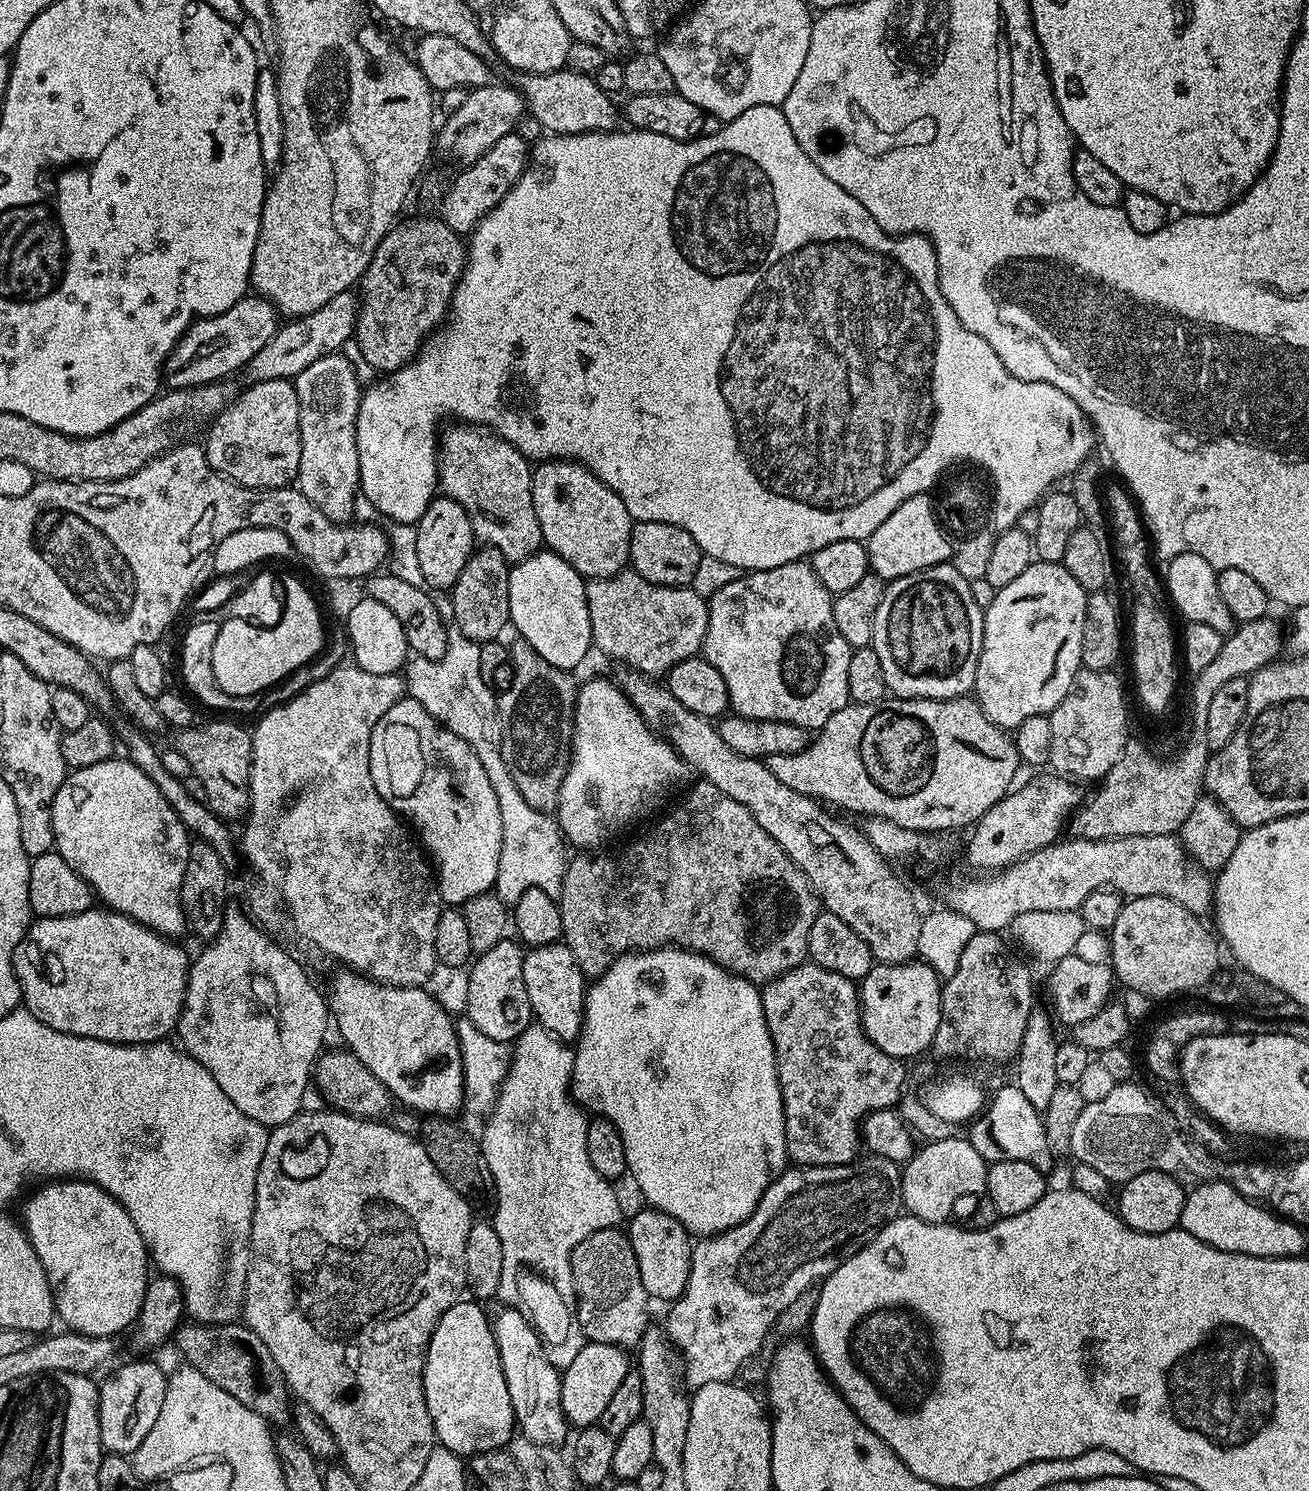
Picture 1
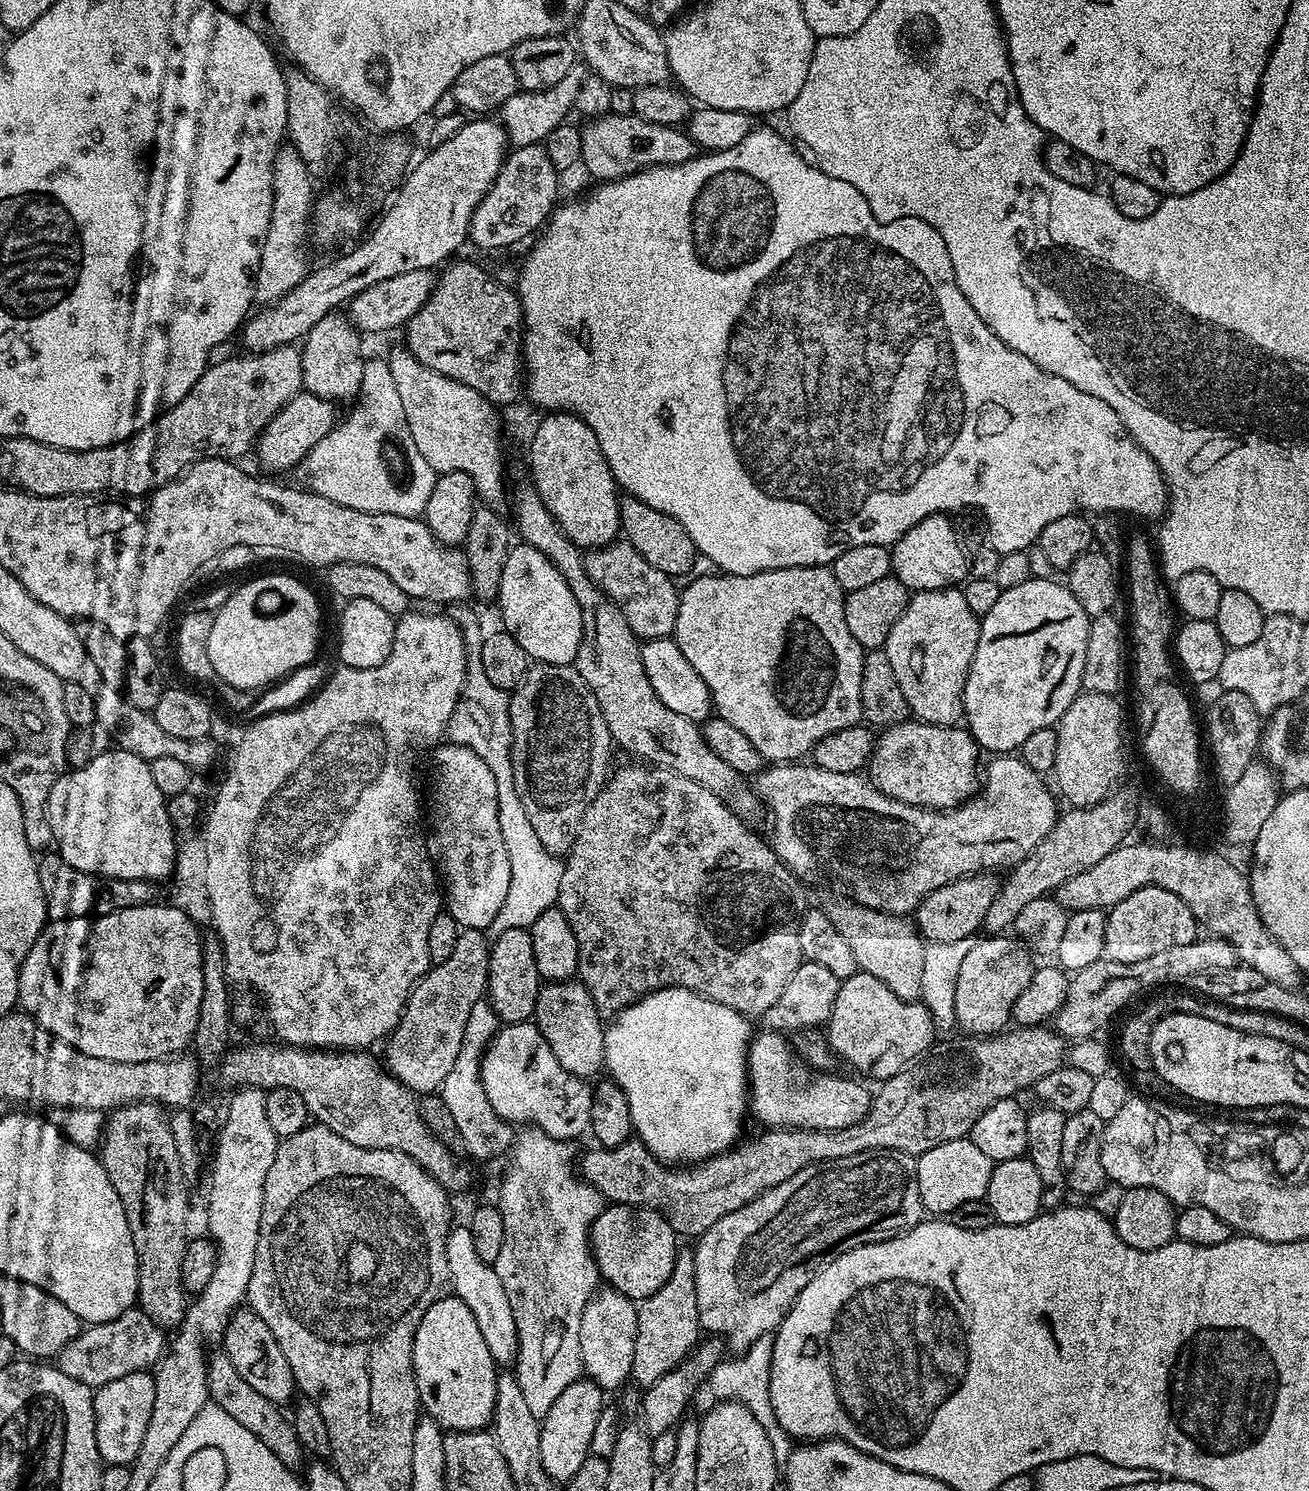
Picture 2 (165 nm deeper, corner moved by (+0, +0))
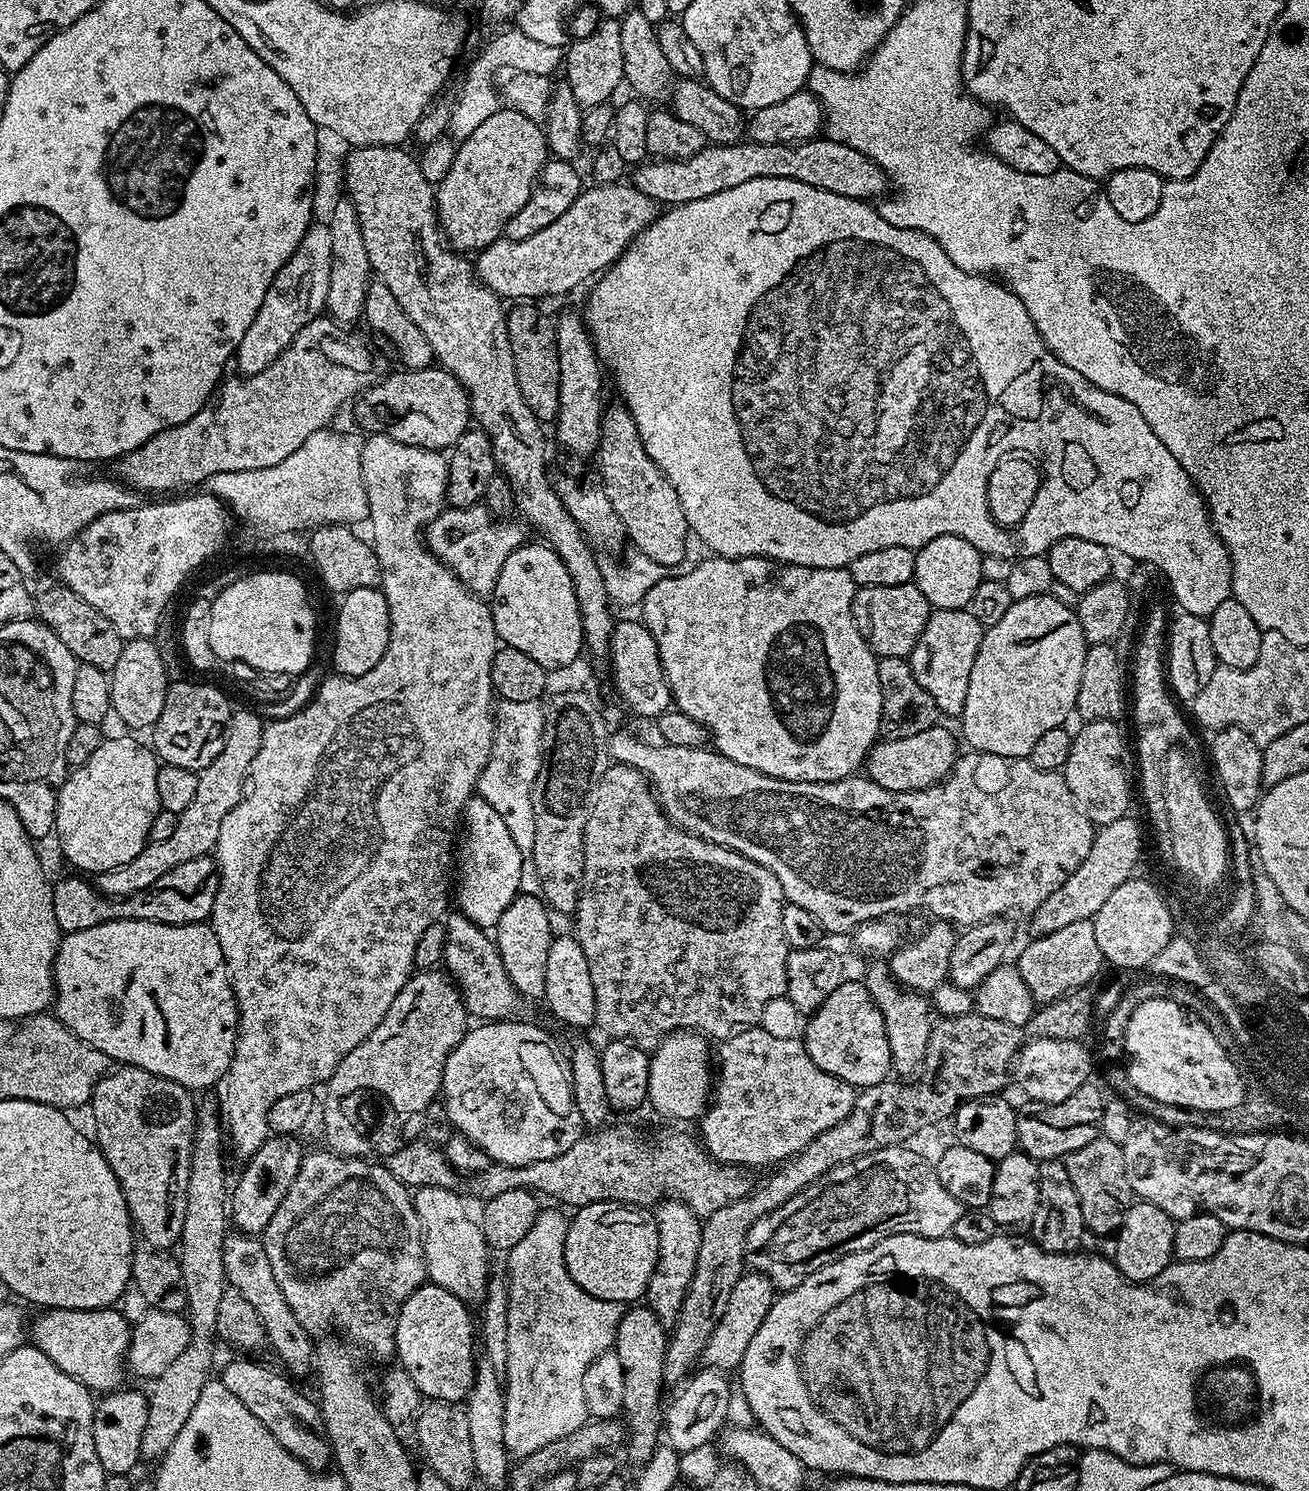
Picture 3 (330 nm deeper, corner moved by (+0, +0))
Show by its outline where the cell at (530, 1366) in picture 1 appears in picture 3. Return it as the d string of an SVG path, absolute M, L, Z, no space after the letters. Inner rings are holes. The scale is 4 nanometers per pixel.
M426 1186L415 1189L412 1201L424 1229L424 1261L428 1280L442 1286L442 1290L450 1290L450 1294L465 1304L476 1306L487 1294L490 1249L479 1223L464 1205L465 1197L460 1197L460 1194L442 1186Z

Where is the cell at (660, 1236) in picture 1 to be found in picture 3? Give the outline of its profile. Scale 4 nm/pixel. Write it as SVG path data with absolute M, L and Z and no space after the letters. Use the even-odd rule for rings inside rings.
M595 1200L571 1213L564 1251L566 1270L570 1278L574 1278L574 1282L578 1282L582 1290L586 1290L586 1294L628 1306L647 1293L650 1274L654 1274L654 1266L658 1262L658 1230L655 1219L644 1212L647 1211L636 1206L613 1206L611 1203Z

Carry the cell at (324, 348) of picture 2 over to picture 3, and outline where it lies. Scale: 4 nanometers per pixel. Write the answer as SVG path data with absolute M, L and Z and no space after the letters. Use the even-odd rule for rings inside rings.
M342 198L327 222L330 230L330 290L324 303L327 315L341 326L352 326L364 314L364 299L366 298L370 277L373 275L370 258L366 254L366 242L362 242L362 230L358 226L358 214L352 201Z

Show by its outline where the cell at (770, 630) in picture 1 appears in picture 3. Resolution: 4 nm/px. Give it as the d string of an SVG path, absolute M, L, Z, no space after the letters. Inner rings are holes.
M715 554L707 557L701 564L693 566L689 572L684 572L681 576L671 574L658 582L657 585L651 586L645 593L642 601L642 609L644 608L644 616L642 615L642 623L650 630L650 634L654 638L654 642L658 642L658 656L662 658L662 670L666 674L666 682L672 691L672 702L675 711L686 714L690 718L694 718L694 722L698 722L703 728L707 729L710 735L710 744L717 752L721 752L726 758L730 758L730 762L738 762L738 766L750 766L750 770L758 770L767 776L774 778L782 778L790 782L834 782L835 780L844 780L848 776L855 776L861 771L862 765L868 757L868 751L873 744L877 743L880 736L880 719L882 718L882 686L878 682L878 659L871 646L869 646L862 634L858 630L858 626L854 622L854 614L852 613L852 603L854 602L854 594L858 585L854 582L854 578L848 573L847 568L811 568L810 566L798 566L797 564L782 564L778 560L770 560L766 556L739 556L738 559L732 560L728 556L718 556Z

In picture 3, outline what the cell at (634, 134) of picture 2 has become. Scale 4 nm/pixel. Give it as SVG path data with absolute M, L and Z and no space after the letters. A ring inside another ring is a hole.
M827 138L800 140L797 144L741 142L705 146L701 152L685 160L644 162L633 172L636 173L630 176L631 183L660 206L675 206L708 198L710 194L742 186L742 182L750 182L754 178L790 178L806 182L806 186L830 190L830 194L842 194L846 198L865 202L883 197L890 188L888 177L876 163L866 158L866 154Z

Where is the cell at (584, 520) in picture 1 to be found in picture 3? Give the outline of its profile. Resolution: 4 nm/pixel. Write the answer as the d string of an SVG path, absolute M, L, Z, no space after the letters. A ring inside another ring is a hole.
M564 312L560 317L555 317L554 323L558 350L558 410L554 421L556 440L576 456L591 457L600 445L600 391L604 388L604 380L600 377L602 365L583 315Z

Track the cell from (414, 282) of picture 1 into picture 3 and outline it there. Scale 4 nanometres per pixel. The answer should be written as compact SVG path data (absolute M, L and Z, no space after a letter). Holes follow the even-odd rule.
M520 302L507 313L510 350L514 354L514 366L518 378L518 390L526 398L526 406L534 410L541 422L555 421L558 410L558 350L556 326L553 317L547 316L535 303Z

